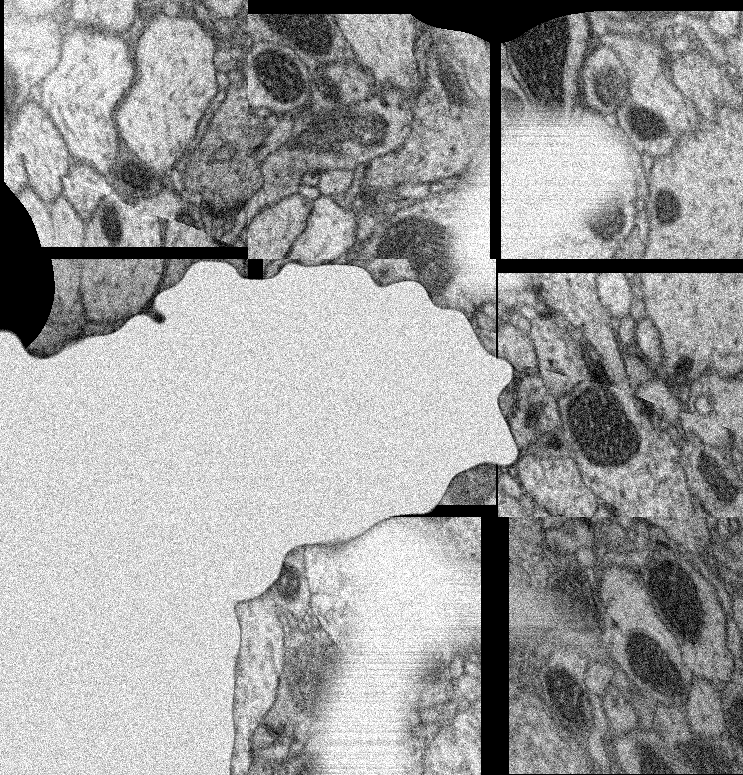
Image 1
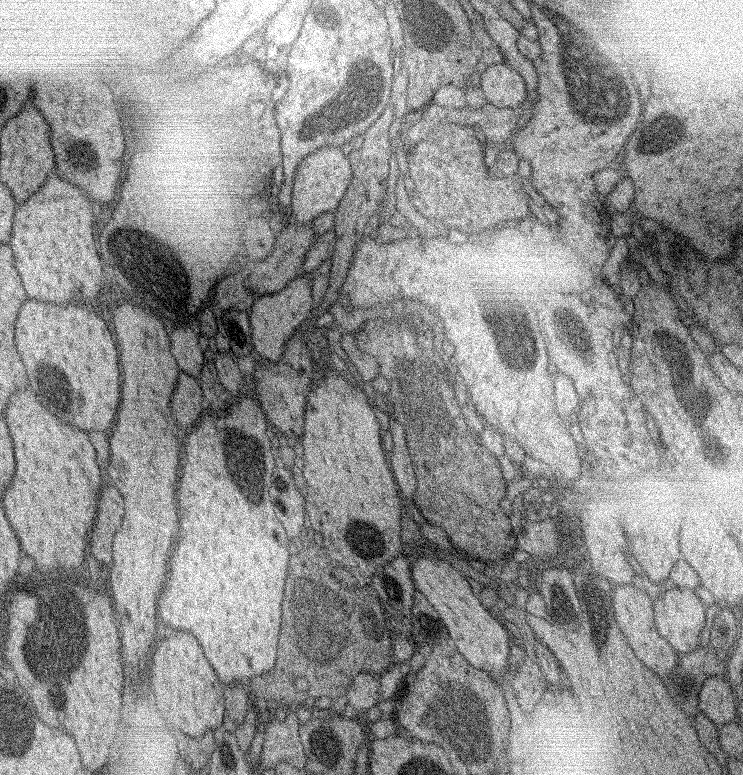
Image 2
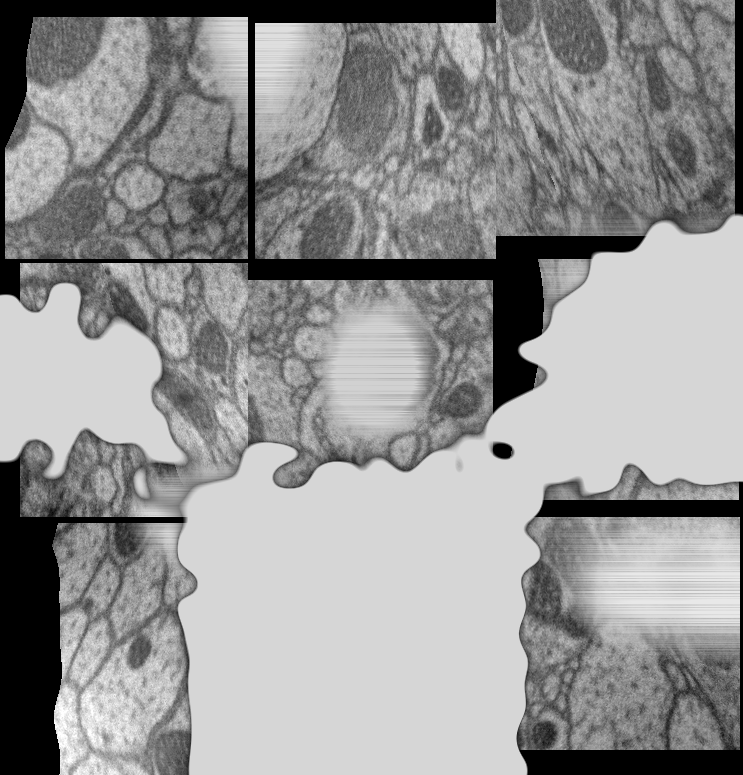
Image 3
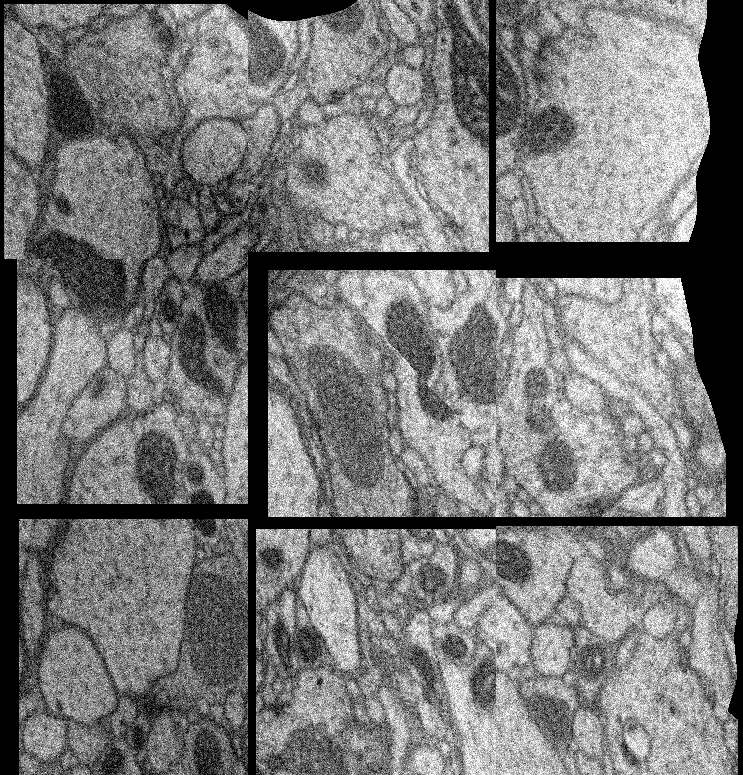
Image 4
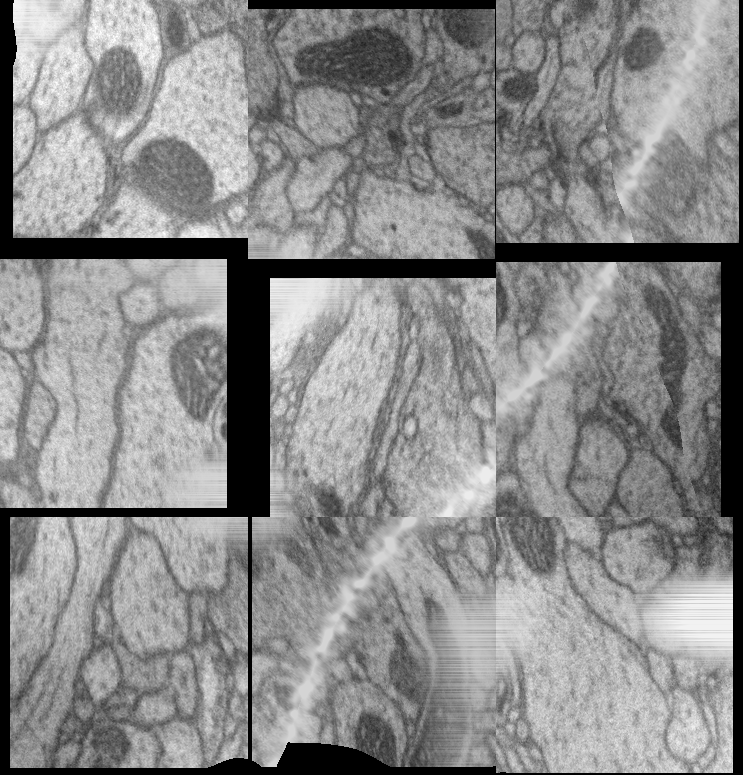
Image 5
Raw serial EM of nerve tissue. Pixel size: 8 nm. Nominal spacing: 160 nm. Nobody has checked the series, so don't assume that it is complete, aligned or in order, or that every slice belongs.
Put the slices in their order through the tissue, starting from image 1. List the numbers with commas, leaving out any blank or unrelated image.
1, 3, 4, 2, 5

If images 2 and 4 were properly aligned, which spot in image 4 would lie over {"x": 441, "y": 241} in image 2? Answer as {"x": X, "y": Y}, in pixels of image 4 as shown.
{"x": 326, "y": 220}

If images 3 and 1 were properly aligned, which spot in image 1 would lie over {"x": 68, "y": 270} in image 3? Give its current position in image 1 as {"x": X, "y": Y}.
{"x": 574, "y": 605}

